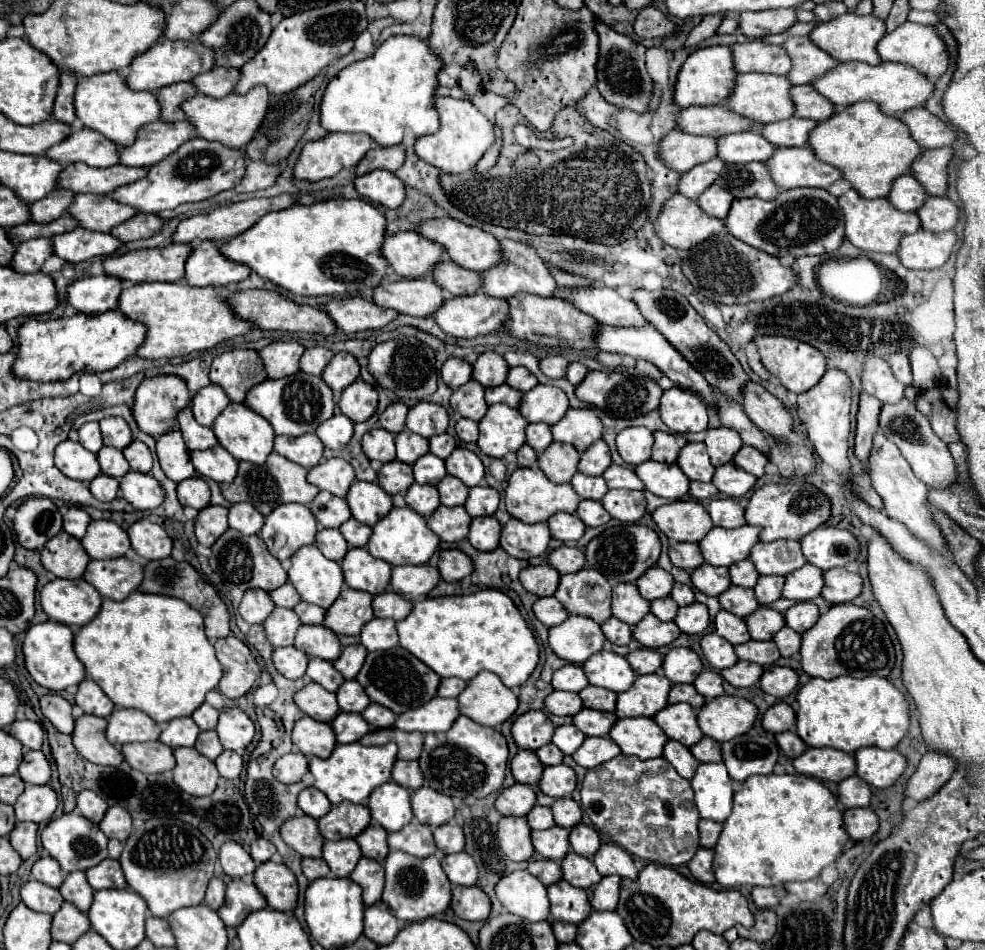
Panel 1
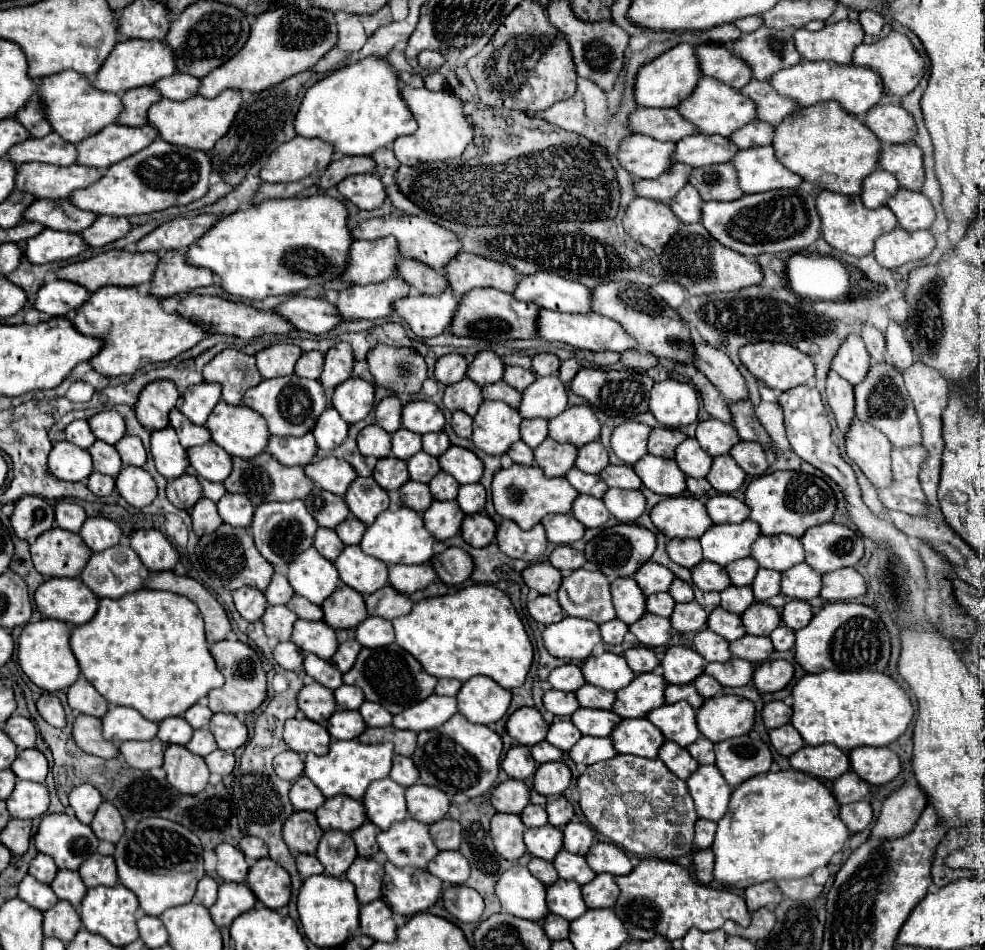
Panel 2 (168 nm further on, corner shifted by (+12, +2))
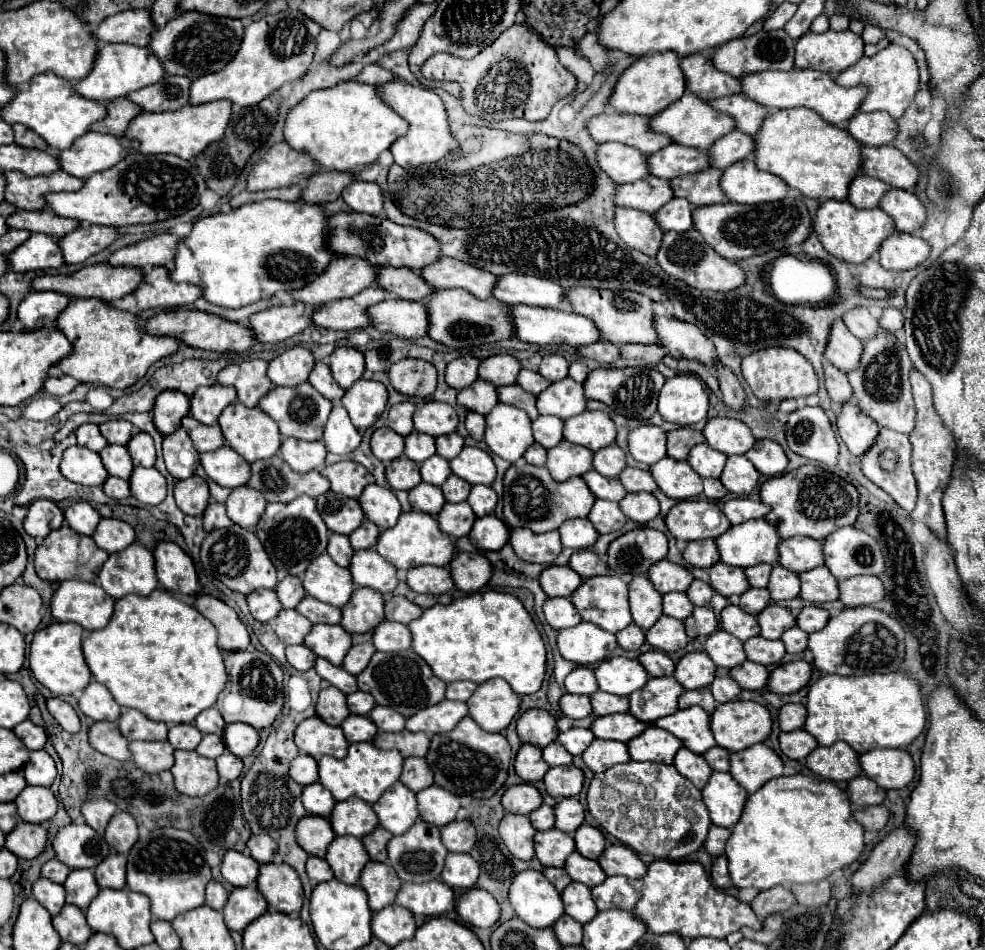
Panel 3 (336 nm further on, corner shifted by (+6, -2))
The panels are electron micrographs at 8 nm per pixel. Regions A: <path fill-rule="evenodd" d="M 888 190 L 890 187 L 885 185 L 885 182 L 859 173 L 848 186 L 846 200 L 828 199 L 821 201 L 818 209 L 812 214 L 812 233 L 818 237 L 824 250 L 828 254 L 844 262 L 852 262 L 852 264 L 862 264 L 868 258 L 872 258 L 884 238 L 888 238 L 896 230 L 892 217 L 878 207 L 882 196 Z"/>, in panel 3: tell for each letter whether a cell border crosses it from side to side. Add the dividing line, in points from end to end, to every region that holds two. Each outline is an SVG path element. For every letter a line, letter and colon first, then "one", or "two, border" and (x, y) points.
A: two, border (846, 199), (858, 208), (877, 207)

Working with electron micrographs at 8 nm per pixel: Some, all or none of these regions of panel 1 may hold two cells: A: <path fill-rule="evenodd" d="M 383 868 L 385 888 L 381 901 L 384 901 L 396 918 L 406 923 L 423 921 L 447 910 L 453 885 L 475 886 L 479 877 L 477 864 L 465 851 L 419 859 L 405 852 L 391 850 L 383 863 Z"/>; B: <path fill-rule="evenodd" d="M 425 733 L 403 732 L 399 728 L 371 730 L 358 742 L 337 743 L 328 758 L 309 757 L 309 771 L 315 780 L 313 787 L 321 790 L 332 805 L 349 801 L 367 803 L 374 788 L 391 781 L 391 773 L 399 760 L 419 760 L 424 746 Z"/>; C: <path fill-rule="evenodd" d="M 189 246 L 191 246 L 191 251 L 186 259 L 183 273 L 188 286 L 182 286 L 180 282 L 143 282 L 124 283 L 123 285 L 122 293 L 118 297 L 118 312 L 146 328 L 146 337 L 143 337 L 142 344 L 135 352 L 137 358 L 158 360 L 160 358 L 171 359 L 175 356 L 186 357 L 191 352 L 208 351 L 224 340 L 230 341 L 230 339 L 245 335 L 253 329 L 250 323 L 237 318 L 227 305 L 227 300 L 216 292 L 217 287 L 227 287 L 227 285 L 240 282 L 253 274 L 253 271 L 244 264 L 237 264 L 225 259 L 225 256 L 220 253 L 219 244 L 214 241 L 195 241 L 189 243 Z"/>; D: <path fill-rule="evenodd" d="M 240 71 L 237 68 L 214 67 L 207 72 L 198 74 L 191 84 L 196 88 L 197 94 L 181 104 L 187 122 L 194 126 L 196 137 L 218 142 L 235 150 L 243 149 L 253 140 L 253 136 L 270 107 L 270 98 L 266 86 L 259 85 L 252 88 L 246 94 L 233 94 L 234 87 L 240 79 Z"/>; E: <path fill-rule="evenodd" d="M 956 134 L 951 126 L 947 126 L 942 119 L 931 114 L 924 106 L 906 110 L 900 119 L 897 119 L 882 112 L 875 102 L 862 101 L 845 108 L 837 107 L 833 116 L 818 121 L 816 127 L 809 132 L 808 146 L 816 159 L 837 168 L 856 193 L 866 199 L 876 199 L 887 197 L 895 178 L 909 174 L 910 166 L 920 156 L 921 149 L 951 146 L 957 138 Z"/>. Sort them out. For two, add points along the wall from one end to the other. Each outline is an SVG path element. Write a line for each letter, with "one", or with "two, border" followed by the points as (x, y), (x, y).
A: two, border (440, 856), (441, 869), (452, 885)
B: two, border (358, 741), (363, 745), (382, 745), (391, 742), (397, 748), (397, 758)
C: two, border (187, 286), (202, 287), (216, 287)
D: two, border (197, 93), (199, 92), (211, 97), (222, 97), (232, 93)
E: two, border (898, 120), (907, 128), (908, 134), (920, 149)

